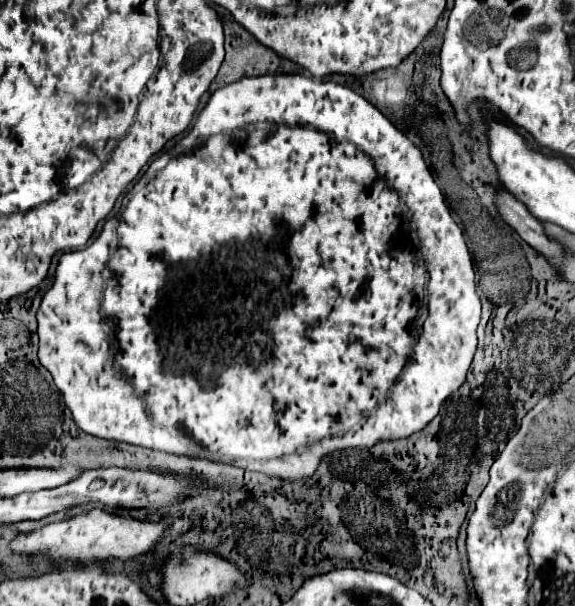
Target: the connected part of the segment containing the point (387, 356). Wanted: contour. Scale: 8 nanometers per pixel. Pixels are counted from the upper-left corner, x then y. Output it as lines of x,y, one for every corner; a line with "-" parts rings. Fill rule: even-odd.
299,74
253,76
227,84
213,92
207,106
197,116
193,130
171,150
171,154
165,152
155,159
146,174
153,178
145,178
133,188
119,212
121,218
107,220
99,238
85,250
65,252
59,258
53,288
43,296
41,308
37,312
39,362
51,372
53,382
61,390
67,408
71,408
75,422
87,434
107,440
121,440
143,448
229,462
249,470
295,480
309,478
309,474
317,470
319,460
325,454
333,453
333,450
344,450
349,446
373,446
381,438
407,438
413,432
423,430
423,426
439,414
441,404
465,382
465,374
473,362
477,348
475,330
480,323
481,300
477,294
473,260
463,238
463,230
455,224
449,208
445,206
443,194
435,184
419,148
415,148
413,142
403,132
399,132
373,104
369,104
347,86
313,80
-
199,138
209,140
199,146
-
107,266
111,270
111,278
105,282
101,272
-
425,290
429,296
427,318
417,328
415,320
421,304
419,300
423,300
-
199,302
209,302
209,310
207,306
203,306
203,314
199,314
-
179,332
183,332
183,350
179,350
-
153,352
161,352
157,364
153,362
-
161,370
163,374
167,374
167,382
171,382
171,386
165,384
165,390
163,380
159,380
-
189,442
195,444
193,450
187,446

